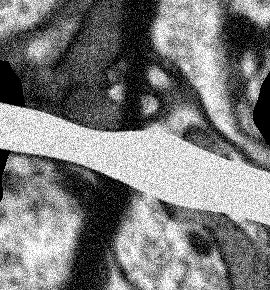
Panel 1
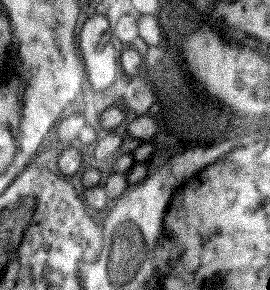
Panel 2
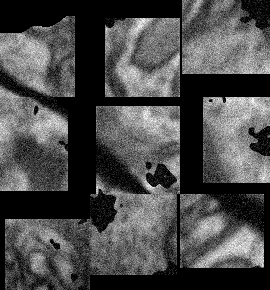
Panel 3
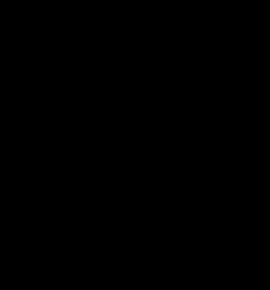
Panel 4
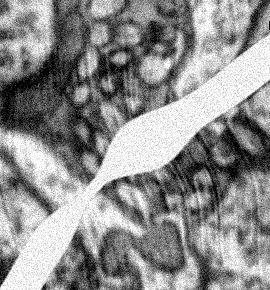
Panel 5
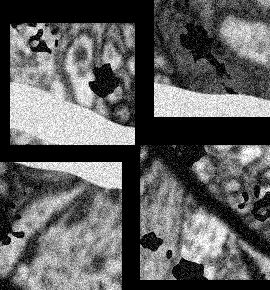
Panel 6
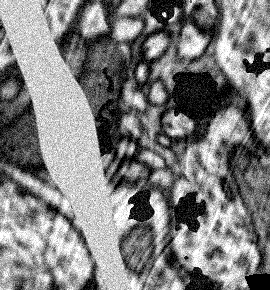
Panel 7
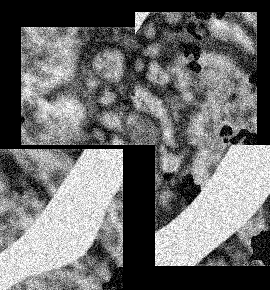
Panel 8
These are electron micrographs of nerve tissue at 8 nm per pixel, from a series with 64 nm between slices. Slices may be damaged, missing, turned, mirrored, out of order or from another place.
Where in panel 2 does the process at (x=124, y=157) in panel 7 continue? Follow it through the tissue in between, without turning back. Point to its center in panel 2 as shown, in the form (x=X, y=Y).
(x=143, y=149)

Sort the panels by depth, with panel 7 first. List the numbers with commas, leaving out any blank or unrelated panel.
7, 1, 6, 2, 5, 3, 8

